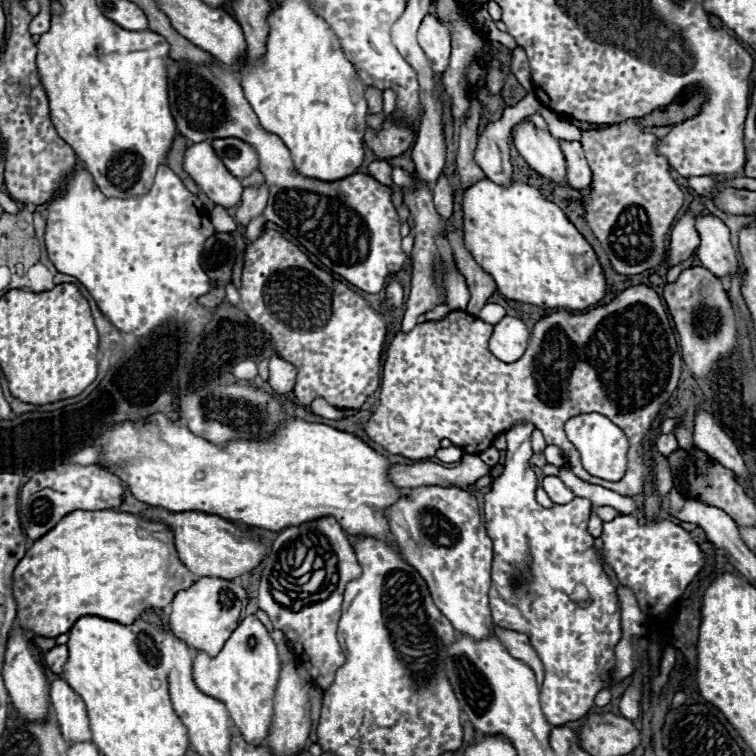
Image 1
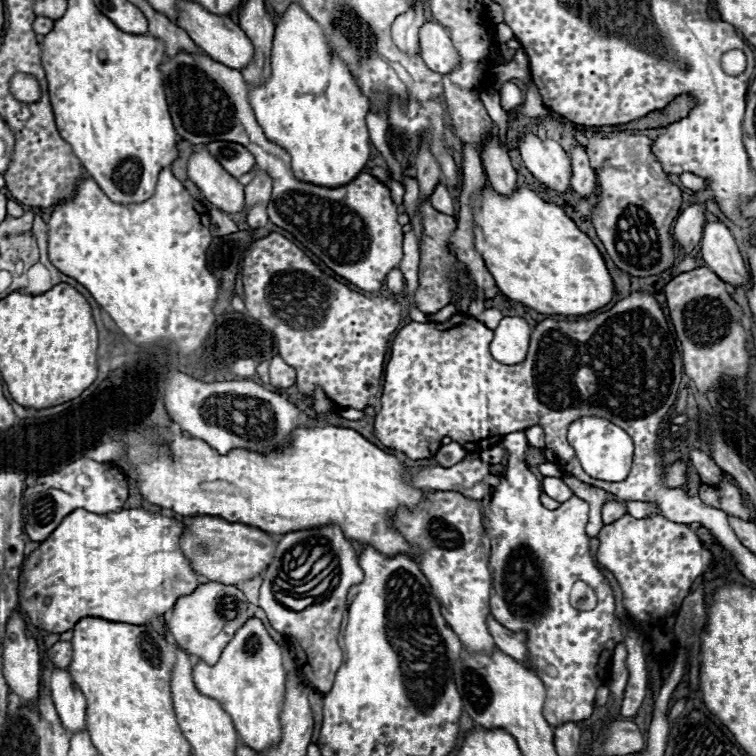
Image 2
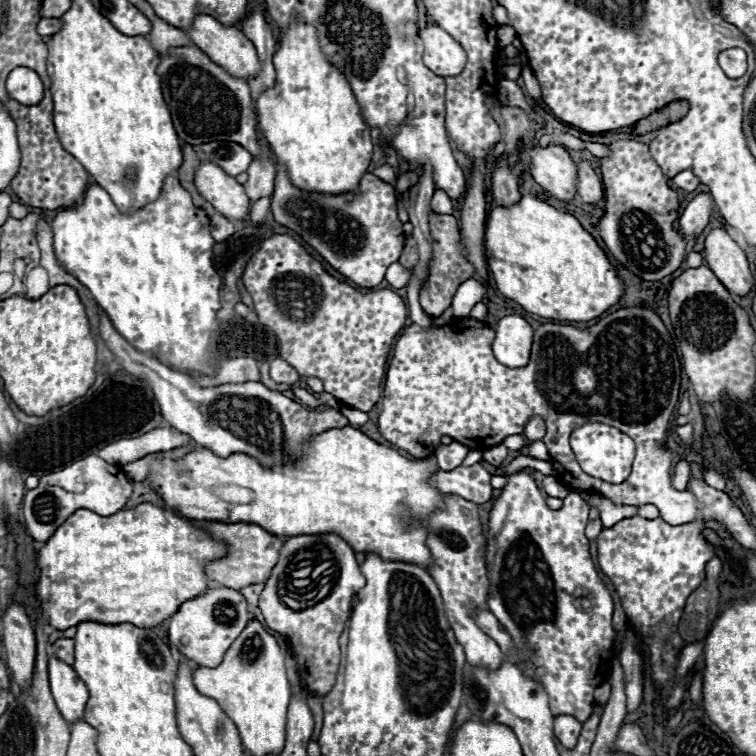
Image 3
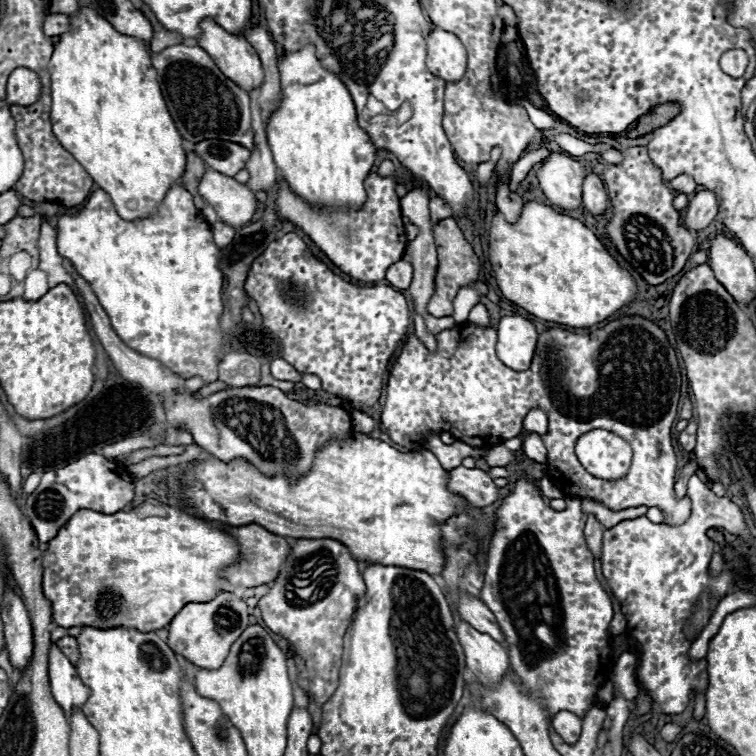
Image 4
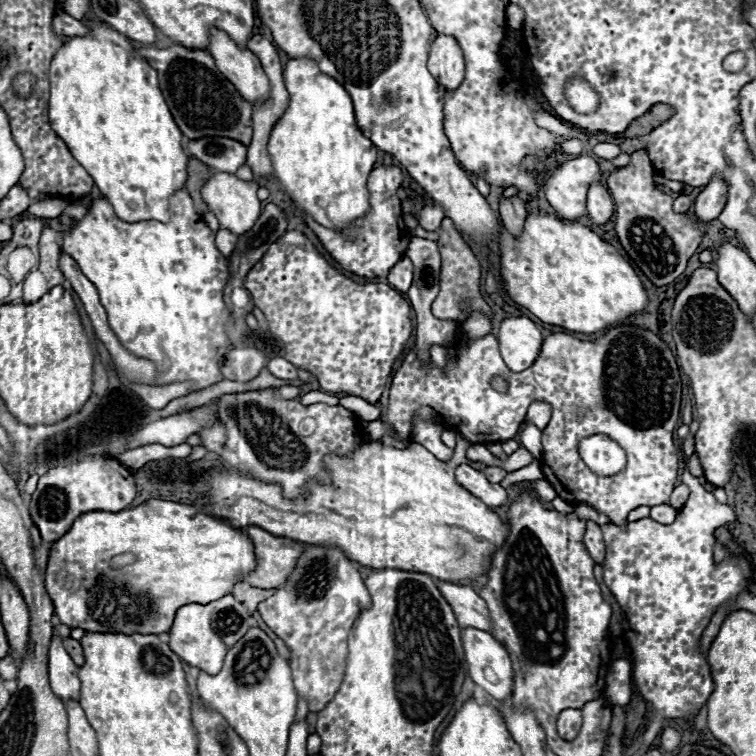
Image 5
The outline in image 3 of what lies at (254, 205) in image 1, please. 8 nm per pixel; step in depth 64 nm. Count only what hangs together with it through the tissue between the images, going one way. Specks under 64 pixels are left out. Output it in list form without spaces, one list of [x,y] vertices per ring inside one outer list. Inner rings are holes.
[[[254,158],[250,168],[248,168],[248,182],[244,184],[246,194],[252,202],[256,202],[258,198],[270,198],[274,192],[274,176],[276,176],[276,168],[270,160],[260,160]]]

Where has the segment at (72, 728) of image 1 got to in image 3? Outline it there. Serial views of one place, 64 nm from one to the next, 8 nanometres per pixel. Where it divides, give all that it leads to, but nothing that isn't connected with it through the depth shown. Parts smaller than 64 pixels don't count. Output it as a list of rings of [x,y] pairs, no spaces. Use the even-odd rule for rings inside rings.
[[[52,656],[50,664],[48,664],[48,672],[50,672],[52,696],[56,700],[56,706],[62,714],[62,718],[68,724],[82,720],[84,718],[84,706],[88,700],[88,690],[78,680],[72,666],[68,666],[68,664],[64,664]]]

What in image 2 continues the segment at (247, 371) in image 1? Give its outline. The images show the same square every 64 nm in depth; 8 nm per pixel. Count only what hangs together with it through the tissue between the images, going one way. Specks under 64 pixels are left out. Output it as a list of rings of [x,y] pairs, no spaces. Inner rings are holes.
[[[250,358],[238,360],[232,370],[234,370],[234,374],[238,374],[240,378],[252,378],[252,376],[256,374],[256,362],[250,360]]]

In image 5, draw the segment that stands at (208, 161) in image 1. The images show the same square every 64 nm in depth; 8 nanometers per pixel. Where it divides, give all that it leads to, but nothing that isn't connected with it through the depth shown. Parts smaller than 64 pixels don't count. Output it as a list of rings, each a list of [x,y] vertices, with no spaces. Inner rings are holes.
[[[218,172],[206,180],[200,192],[208,208],[220,220],[220,226],[232,230],[234,234],[240,234],[252,228],[252,224],[260,216],[262,206],[256,190],[256,180],[244,182],[234,174]]]

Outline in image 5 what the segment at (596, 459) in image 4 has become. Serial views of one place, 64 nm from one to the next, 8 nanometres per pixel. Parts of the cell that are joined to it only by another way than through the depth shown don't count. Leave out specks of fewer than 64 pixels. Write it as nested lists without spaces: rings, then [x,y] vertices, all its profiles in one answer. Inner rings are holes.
[[[592,434],[578,446],[584,464],[598,476],[616,476],[626,468],[624,448],[606,434]]]

